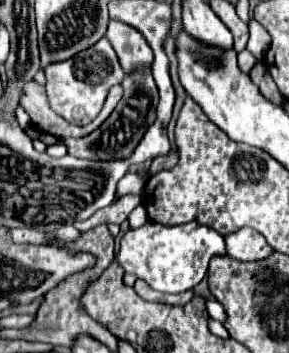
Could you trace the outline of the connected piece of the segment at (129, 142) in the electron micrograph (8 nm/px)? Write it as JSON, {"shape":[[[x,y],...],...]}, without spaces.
{"shape":[[[135,73],[135,77],[125,77],[121,87],[125,89],[123,99],[115,107],[115,111],[109,115],[109,119],[93,133],[81,137],[81,139],[63,139],[63,145],[67,147],[67,153],[79,159],[89,161],[115,161],[115,159],[129,159],[143,135],[147,133],[149,125],[155,121],[155,109],[157,109],[157,85],[153,81],[153,75],[147,73]]]}

